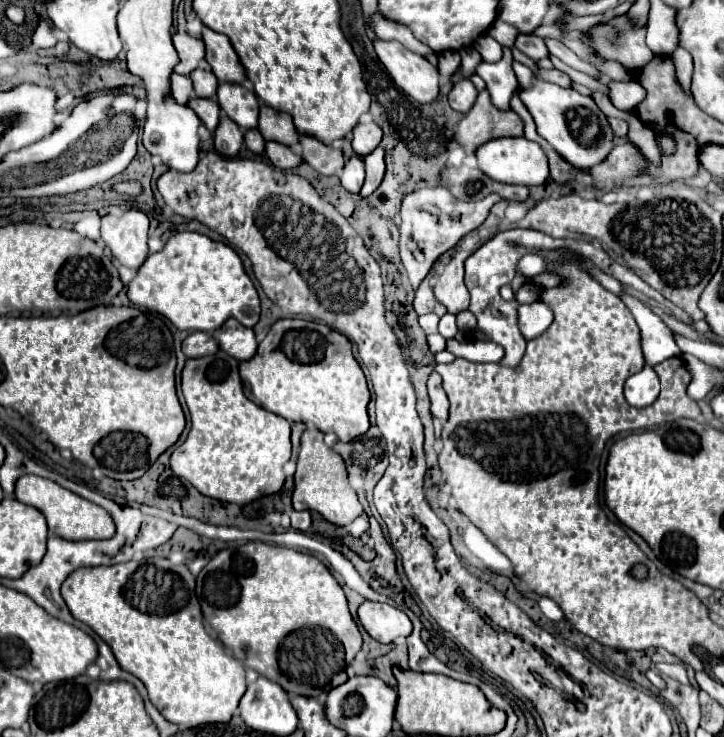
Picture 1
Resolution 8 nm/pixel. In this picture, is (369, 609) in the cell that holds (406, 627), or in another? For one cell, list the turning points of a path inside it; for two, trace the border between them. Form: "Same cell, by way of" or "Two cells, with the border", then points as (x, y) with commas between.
Same cell, by way of (387, 623)

